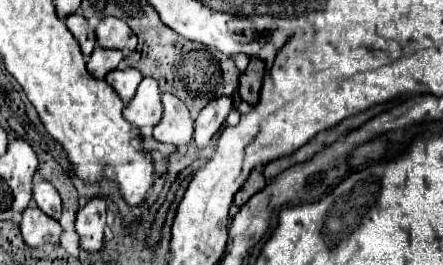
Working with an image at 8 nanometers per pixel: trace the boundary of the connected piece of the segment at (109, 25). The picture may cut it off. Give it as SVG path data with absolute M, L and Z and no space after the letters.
M107 16L99 22L97 42L103 48L117 48L117 50L135 50L137 38L133 30L119 18Z

